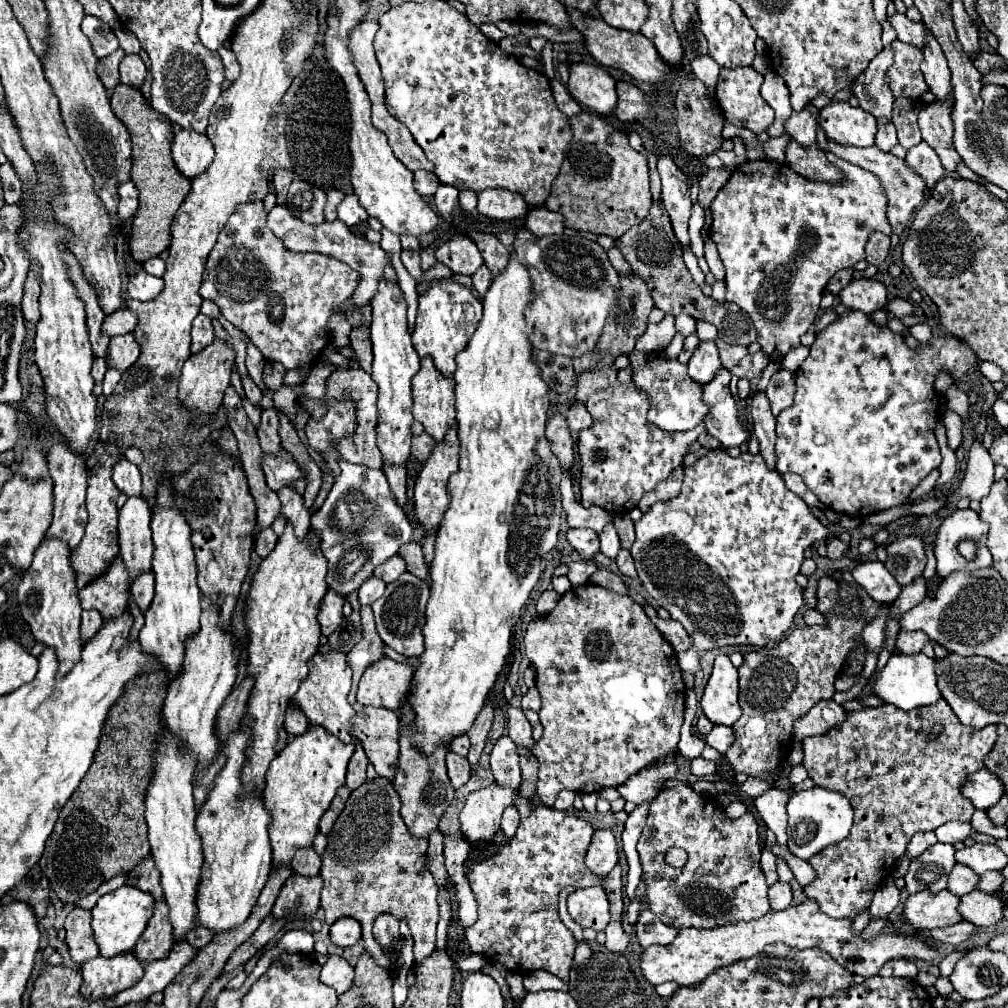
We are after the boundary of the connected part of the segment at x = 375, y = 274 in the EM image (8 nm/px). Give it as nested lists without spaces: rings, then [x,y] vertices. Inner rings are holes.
[[[274,206],[268,212],[266,226],[280,238],[280,242],[284,244],[284,248],[288,248],[292,252],[318,252],[318,254],[326,254],[326,256],[332,256],[336,260],[346,262],[350,268],[354,268],[354,270],[358,270],[362,274],[362,280],[360,280],[358,288],[354,290],[354,294],[350,296],[350,300],[340,306],[340,310],[338,310],[340,316],[344,316],[350,308],[362,308],[362,306],[366,306],[366,302],[376,294],[376,284],[378,284],[378,278],[384,272],[384,264],[390,264],[390,256],[378,244],[370,244],[364,238],[354,236],[348,230],[348,226],[344,222],[340,222],[340,220],[322,222],[318,226],[310,226],[310,224],[304,224],[302,220],[296,220],[288,212],[288,208]]]

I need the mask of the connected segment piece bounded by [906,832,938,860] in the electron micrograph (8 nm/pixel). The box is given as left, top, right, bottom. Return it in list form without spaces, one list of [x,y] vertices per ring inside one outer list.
[[[916,832],[908,844],[908,850],[906,850],[906,856],[910,860],[914,860],[918,856],[918,852],[924,852],[924,848],[936,844],[936,834],[934,832]]]

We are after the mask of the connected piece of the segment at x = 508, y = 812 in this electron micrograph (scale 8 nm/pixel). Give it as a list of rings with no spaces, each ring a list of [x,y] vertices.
[[[508,806],[502,814],[502,822],[500,822],[500,830],[504,832],[506,838],[512,838],[516,828],[518,828],[518,820],[520,820],[520,814],[516,812],[514,806]]]

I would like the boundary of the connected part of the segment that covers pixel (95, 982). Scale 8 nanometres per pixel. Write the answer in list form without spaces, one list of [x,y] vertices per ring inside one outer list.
[[[132,952],[120,954],[116,958],[102,958],[90,960],[82,966],[82,988],[80,994],[86,1000],[100,1000],[100,998],[114,998],[118,992],[132,988],[140,982],[144,968],[136,960]]]

